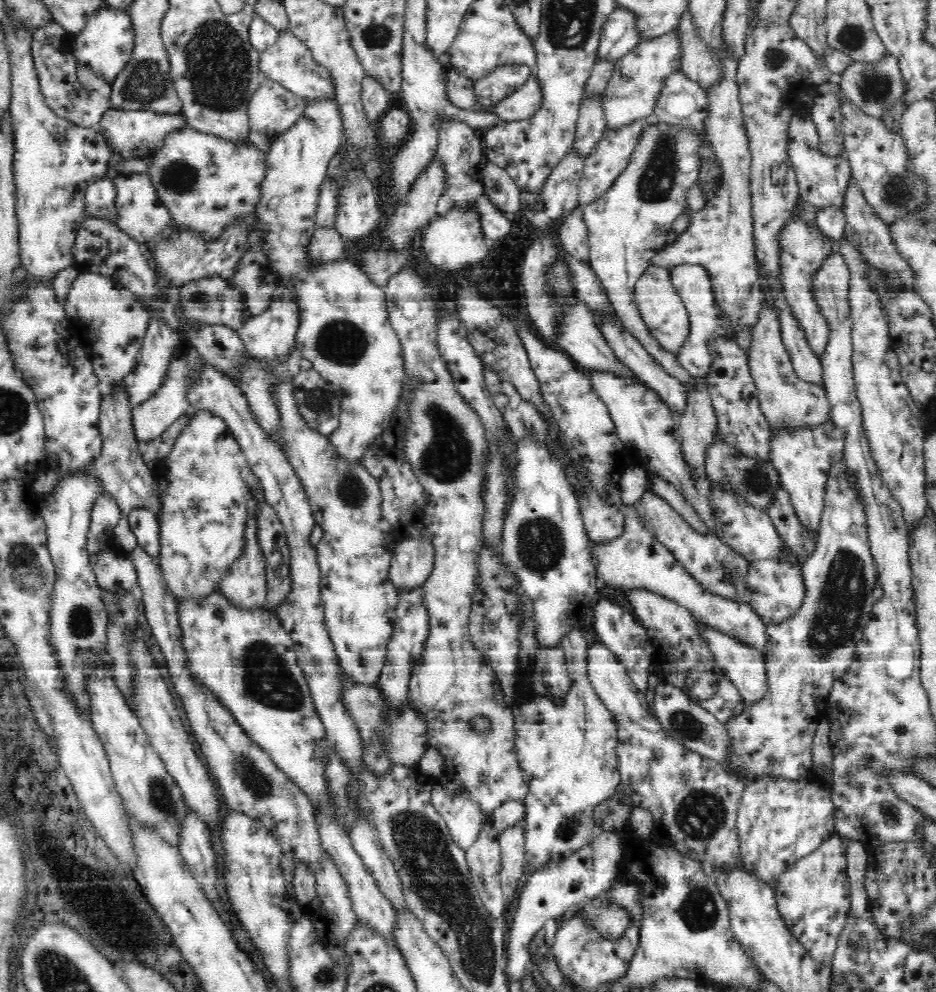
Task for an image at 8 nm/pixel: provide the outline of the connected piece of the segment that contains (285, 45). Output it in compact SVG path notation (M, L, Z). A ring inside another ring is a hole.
M289 30L280 32L275 45L260 53L258 62L262 77L270 78L296 95L310 100L335 98L335 83L332 83L331 72L313 60L311 51L295 34Z

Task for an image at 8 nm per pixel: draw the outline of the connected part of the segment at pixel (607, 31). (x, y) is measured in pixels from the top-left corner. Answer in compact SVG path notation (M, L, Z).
M618 7L604 23L597 59L608 62L619 61L640 44L636 17Z

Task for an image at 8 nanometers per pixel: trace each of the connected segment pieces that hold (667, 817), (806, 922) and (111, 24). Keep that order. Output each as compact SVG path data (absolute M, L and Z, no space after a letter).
M593 643L587 650L587 677L606 708L615 714L618 728L618 772L620 773L620 789L630 796L632 804L648 809L653 815L656 829L662 830L667 844L681 855L689 856L705 864L708 869L728 869L738 866L740 861L739 838L737 838L737 810L740 806L741 794L746 783L735 774L728 773L724 765L709 759L674 740L659 724L655 712L651 712L646 697L634 686L625 666L616 655L602 643Z
M836 834L814 852L800 858L784 872L775 886L777 907L792 937L820 965L831 967L839 938L851 908L851 883L847 875L844 838Z
M107 5L102 6L94 14L74 41L74 59L78 64L88 66L96 76L104 78L106 82L114 82L116 76L124 70L131 61L134 50L134 27L131 16L124 9L116 9Z

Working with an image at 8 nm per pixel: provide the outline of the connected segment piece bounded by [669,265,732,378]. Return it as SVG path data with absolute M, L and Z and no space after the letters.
M678 265L669 268L670 281L676 292L682 297L682 302L688 311L690 332L686 344L676 354L676 359L684 369L692 376L708 377L712 369L712 354L710 353L712 338L725 338L731 340L730 325L726 323L726 317L722 315L722 309L716 305L712 280L706 267L700 265Z

